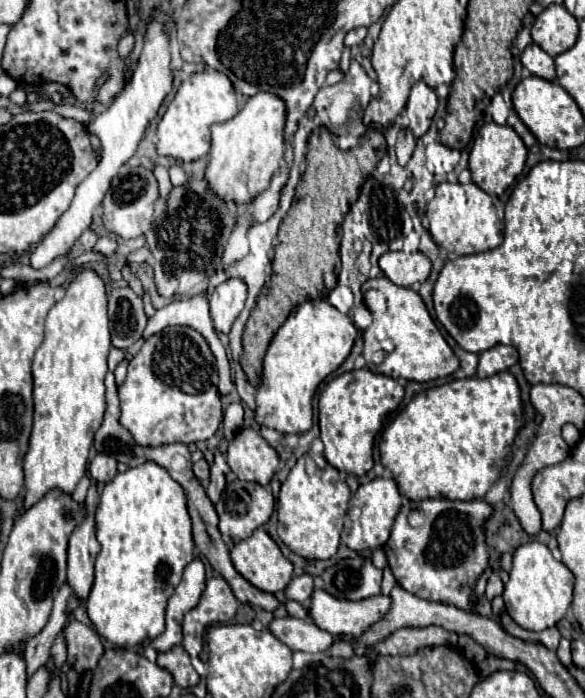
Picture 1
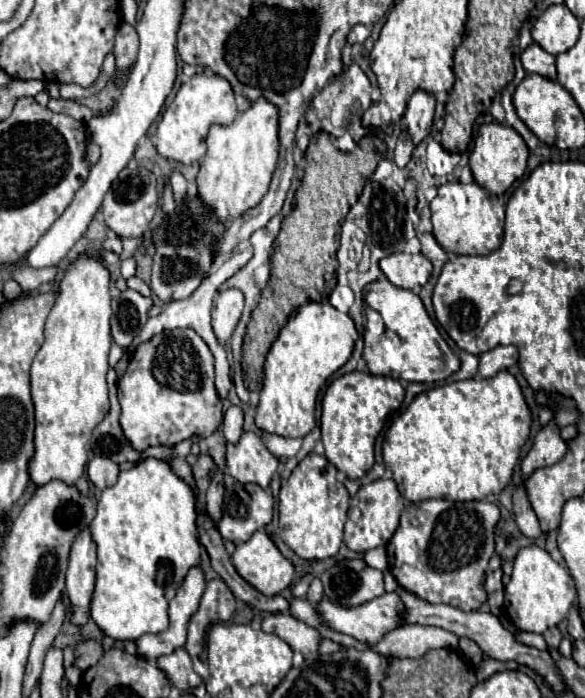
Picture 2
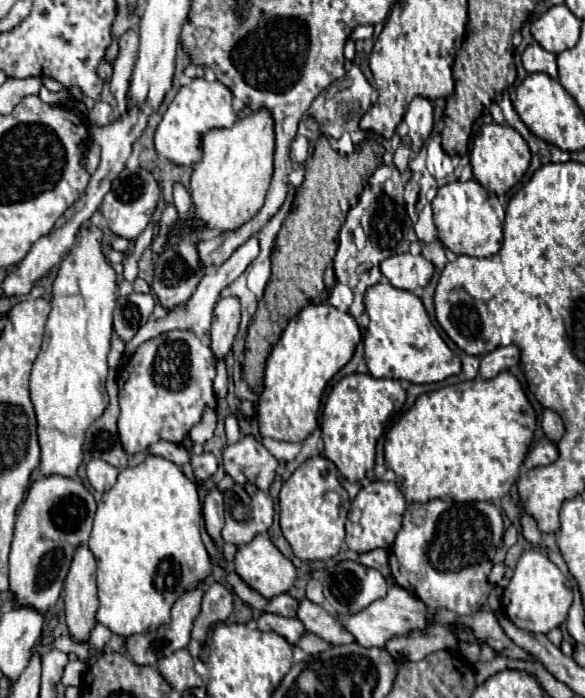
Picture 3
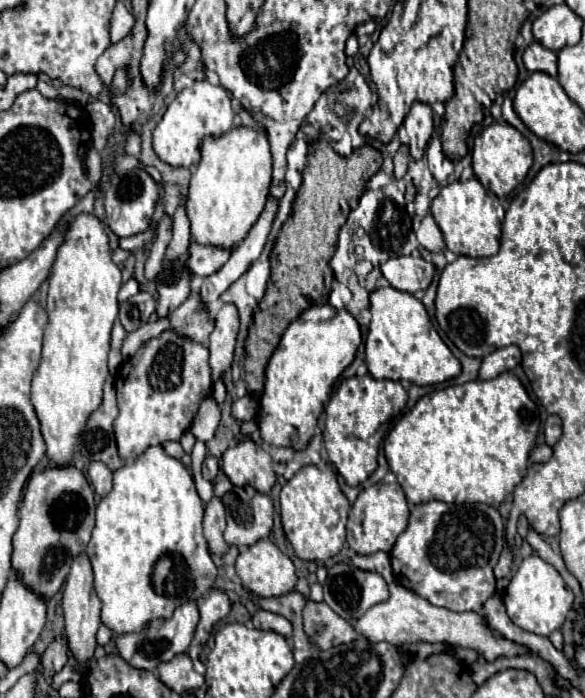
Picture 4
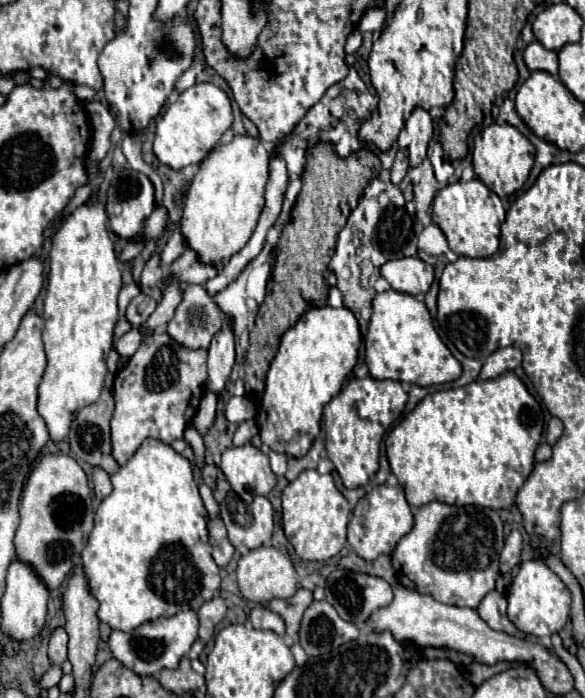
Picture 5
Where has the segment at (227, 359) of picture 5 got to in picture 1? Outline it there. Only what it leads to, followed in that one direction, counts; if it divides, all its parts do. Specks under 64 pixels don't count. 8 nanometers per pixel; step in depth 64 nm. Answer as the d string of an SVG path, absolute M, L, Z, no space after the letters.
M226 280L210 296L210 314L216 332L228 334L244 308L246 286L240 280Z

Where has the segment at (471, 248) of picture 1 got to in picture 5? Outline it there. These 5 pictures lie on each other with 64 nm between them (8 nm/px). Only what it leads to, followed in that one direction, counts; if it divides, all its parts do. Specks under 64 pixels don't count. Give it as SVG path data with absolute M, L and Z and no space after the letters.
M478 178L470 182L454 182L440 190L434 198L432 222L440 226L446 234L450 250L458 256L470 258L490 258L500 246L500 226L506 217L506 209L501 199L488 190Z

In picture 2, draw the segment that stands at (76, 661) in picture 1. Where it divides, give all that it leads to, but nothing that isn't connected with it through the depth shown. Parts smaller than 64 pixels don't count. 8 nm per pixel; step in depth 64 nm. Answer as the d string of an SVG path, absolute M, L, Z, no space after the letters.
M86 640L86 642L80 642L76 648L74 648L74 654L76 654L76 664L82 668L82 670L88 670L90 666L94 666L100 656L102 656L102 646L100 642L96 640Z

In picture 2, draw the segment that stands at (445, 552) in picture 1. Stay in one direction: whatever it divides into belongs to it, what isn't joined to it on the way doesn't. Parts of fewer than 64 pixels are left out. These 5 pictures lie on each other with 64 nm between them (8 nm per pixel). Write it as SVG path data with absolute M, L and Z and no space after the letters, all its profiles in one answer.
M440 498L406 504L400 528L388 544L390 572L404 590L430 604L448 604L464 612L478 610L486 602L482 578L498 540L498 520L500 510L488 500L450 502Z

